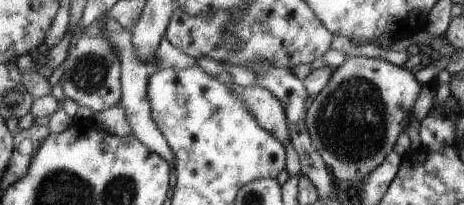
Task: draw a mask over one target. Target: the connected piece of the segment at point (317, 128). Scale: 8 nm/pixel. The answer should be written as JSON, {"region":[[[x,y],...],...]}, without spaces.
{"region":[[[353,54],[334,67],[304,120],[313,146],[335,178],[362,181],[391,153],[395,138],[410,123],[411,106],[422,88],[413,75],[411,70],[403,70],[403,66]]]}

